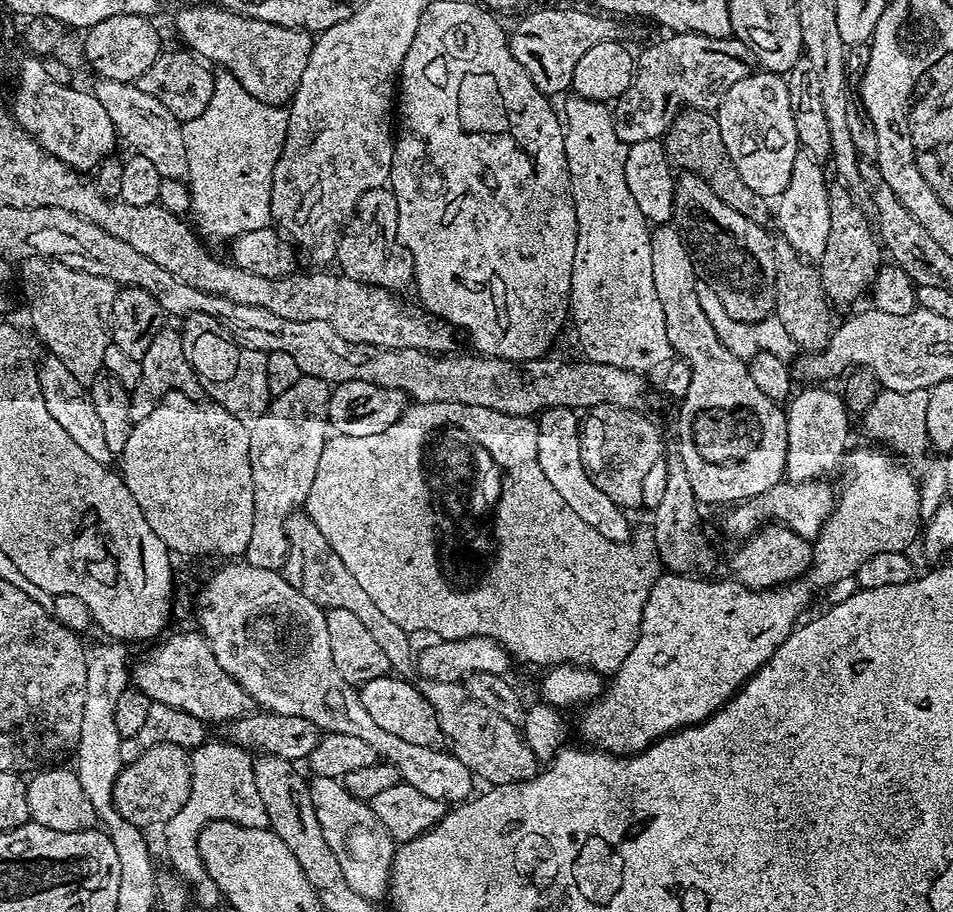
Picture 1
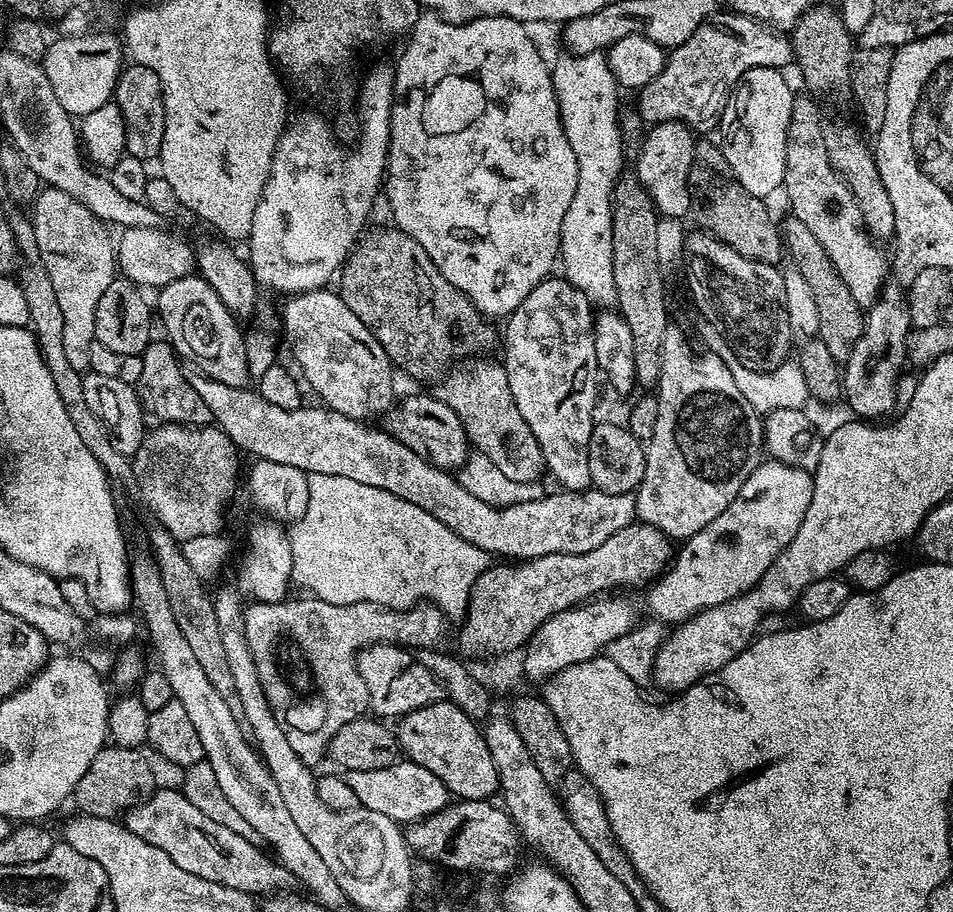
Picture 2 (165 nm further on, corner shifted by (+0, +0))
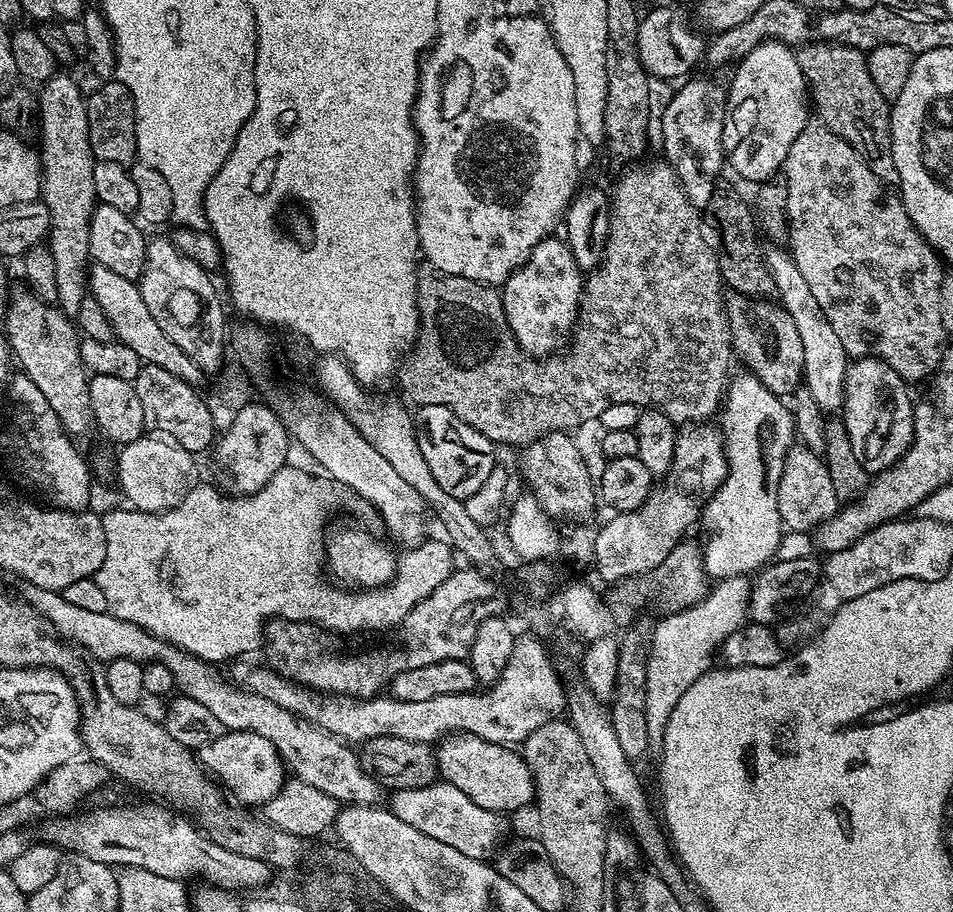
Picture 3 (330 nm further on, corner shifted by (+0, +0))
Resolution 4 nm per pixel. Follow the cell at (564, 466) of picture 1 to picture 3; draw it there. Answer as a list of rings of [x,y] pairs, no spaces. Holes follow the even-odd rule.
[[[556,239],[538,242],[538,246],[530,250],[530,256],[524,264],[514,269],[510,278],[502,285],[506,322],[510,322],[510,330],[520,343],[521,350],[537,358],[553,355],[571,337],[572,329],[576,326],[576,317],[580,314],[580,294],[584,290],[585,277],[582,269],[576,265],[574,254],[563,239]]]

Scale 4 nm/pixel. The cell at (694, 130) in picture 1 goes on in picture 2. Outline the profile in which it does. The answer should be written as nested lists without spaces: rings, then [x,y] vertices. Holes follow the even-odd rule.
[[[703,139],[697,143],[688,185],[696,203],[694,216],[704,223],[701,225],[707,231],[746,258],[767,264],[781,263],[780,255],[785,255],[786,247],[777,225],[776,228],[772,225],[771,210],[761,197],[750,194],[750,190],[734,178],[734,170],[730,170],[730,162],[726,162],[726,154],[719,143],[711,144]]]

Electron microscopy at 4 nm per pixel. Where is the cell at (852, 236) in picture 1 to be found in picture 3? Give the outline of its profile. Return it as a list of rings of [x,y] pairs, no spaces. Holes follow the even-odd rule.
[[[831,42],[802,44],[795,49],[795,54],[798,70],[802,70],[808,84],[811,107],[820,123],[834,130],[838,138],[850,142],[866,166],[870,166],[886,186],[899,185],[898,166],[894,166],[890,142],[892,109],[882,90],[874,86],[874,78],[870,78],[867,55],[856,48]]]

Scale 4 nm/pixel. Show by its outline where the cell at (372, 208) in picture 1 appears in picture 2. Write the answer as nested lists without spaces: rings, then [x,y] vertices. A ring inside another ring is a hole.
[[[376,228],[365,231],[356,242],[343,268],[338,273],[338,291],[342,302],[362,318],[362,322],[378,338],[386,354],[392,359],[393,365],[400,368],[408,376],[416,380],[432,380],[436,382],[455,360],[476,358],[488,354],[492,347],[498,344],[498,328],[489,322],[481,312],[470,302],[470,298],[458,286],[446,282],[442,270],[434,266],[430,254],[414,242],[414,238],[404,235],[399,228]]]

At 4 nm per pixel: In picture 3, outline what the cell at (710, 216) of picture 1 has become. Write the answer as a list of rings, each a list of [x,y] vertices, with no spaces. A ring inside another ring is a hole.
[[[732,292],[724,301],[724,309],[728,315],[735,359],[739,363],[741,360],[743,367],[754,378],[758,378],[766,390],[781,398],[791,397],[804,379],[802,341],[794,326],[794,318],[790,318],[790,314],[786,314],[779,303],[755,296],[743,296],[741,292]]]

